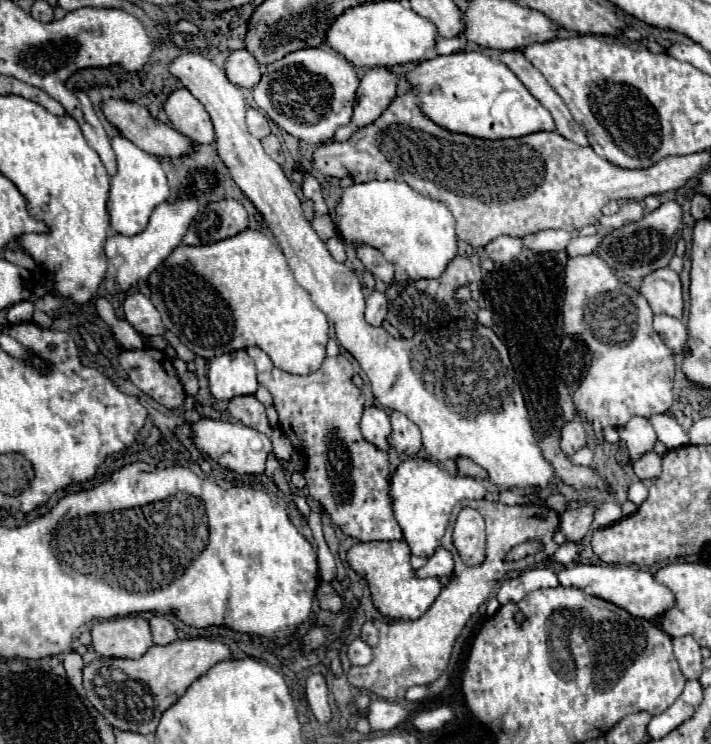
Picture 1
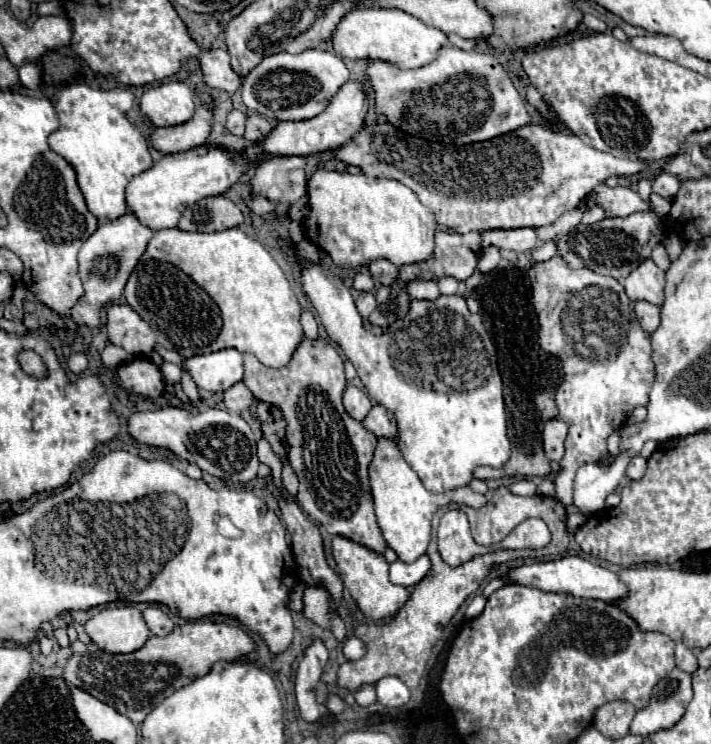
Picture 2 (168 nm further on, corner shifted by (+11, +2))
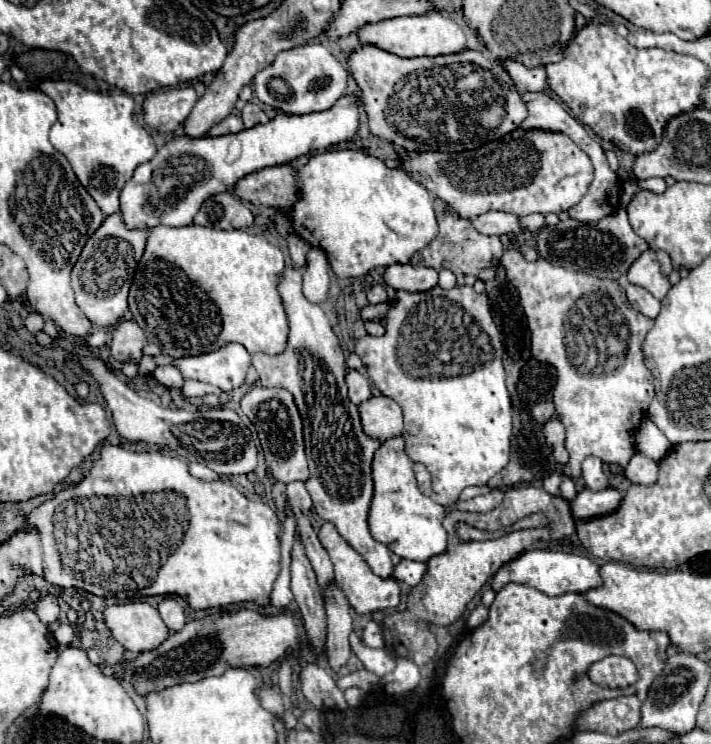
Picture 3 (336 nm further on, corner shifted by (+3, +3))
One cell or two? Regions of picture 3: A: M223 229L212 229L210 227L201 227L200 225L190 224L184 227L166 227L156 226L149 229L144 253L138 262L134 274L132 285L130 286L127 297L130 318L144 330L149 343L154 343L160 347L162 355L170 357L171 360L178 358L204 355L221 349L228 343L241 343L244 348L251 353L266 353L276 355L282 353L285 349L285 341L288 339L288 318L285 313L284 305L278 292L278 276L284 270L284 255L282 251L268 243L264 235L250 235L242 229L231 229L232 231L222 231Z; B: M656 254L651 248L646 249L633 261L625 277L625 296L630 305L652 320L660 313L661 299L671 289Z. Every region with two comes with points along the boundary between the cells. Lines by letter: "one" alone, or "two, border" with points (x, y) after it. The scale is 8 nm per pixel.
A: one
B: two, border (626, 283), (638, 284), (649, 290), (660, 300)

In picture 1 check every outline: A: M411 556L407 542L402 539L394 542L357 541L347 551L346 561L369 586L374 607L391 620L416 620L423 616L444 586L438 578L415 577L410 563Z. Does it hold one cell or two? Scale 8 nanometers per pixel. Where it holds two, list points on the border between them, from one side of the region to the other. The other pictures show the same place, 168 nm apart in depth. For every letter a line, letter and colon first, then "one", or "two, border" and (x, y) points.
A: one

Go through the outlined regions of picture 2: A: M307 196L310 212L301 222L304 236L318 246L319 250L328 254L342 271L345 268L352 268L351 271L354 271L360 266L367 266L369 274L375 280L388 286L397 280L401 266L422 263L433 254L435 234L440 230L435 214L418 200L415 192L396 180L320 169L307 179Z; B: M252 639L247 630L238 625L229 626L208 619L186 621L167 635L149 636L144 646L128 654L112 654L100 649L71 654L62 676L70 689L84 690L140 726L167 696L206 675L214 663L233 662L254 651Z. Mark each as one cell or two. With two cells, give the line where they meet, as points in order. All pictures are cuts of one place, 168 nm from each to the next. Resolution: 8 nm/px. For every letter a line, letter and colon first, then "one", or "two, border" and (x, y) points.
A: two, border (366, 265), (374, 259), (385, 258), (391, 261), (398, 269)
B: one

